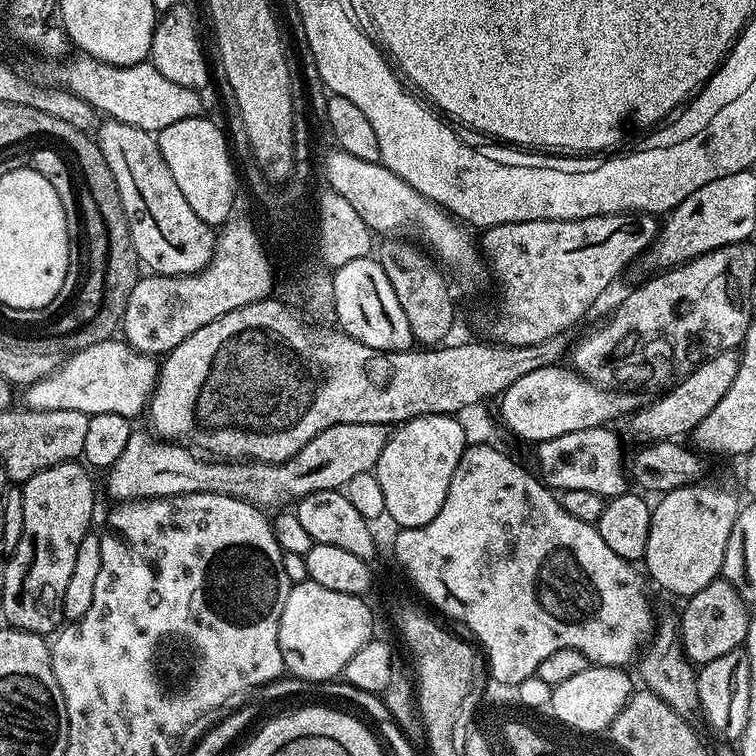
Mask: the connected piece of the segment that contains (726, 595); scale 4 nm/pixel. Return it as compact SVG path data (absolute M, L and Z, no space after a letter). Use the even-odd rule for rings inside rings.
M717 578L710 581L702 590L687 597L685 604L688 605L678 619L678 643L693 665L709 664L714 662L714 658L722 658L722 654L730 654L743 645L750 613L745 601L727 580Z

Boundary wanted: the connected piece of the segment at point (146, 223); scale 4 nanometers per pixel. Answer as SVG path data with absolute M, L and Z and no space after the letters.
M111 118L103 122L98 143L106 162L110 162L110 170L114 170L114 182L118 182L118 194L122 194L130 238L134 238L134 250L138 250L141 265L162 276L191 276L203 272L218 249L217 233L213 225L202 222L202 218L190 210L190 202L182 198L182 190L178 190L170 166L166 166L166 158L162 158L157 137L138 126Z

